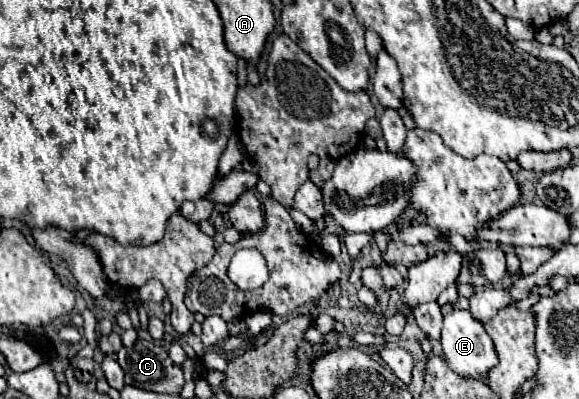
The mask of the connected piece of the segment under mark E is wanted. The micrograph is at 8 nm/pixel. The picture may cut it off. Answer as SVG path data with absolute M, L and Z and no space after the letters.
M452 310L450 314L444 316L444 328L442 328L440 342L442 342L444 358L448 366L462 376L470 376L470 378L484 376L492 366L498 364L498 356L496 356L490 336L486 334L482 322L478 322L468 310Z

